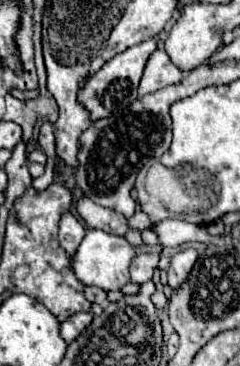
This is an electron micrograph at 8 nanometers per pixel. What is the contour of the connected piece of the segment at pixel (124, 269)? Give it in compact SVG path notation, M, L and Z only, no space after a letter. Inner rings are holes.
M88 229L84 241L80 243L72 259L72 267L76 277L84 285L96 285L104 291L120 291L126 283L130 283L130 261L134 257L136 257L136 249L124 237L110 235L100 229Z

